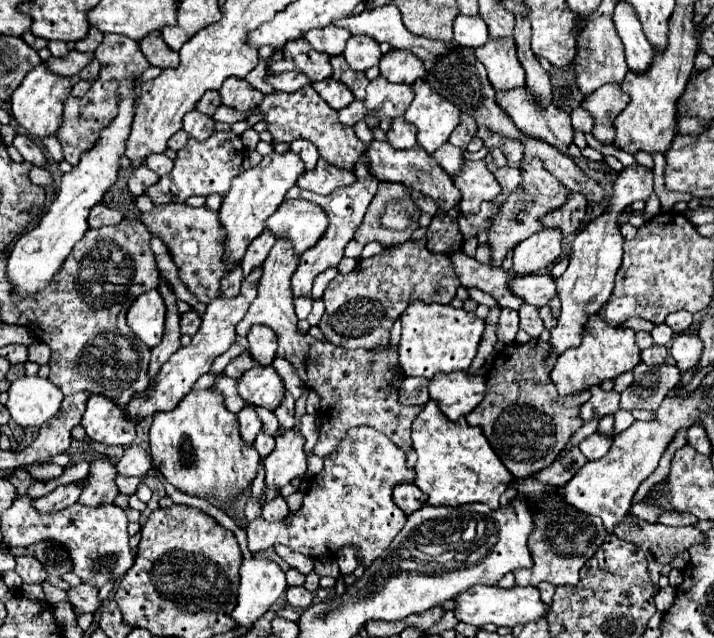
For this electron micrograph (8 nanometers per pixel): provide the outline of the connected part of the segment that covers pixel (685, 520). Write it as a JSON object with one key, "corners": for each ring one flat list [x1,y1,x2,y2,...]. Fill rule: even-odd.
{"corners":[[664,512,658,516,658,522,660,524,666,524,666,526,692,526,696,524,696,516,692,514,680,514,680,512]]}

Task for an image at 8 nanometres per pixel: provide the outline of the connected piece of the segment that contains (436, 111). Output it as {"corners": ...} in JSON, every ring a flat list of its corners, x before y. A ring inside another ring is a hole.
{"corners":[[416,80,412,88,416,98,404,118,418,128,418,144,432,154,448,142,452,130,460,124,460,110,438,92,432,92,426,80]]}

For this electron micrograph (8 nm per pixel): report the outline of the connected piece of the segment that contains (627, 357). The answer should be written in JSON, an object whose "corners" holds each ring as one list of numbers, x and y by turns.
{"corners":[[592,316,588,320,588,328,584,332,582,344,558,356,556,366,550,372,550,378,556,384,558,394,568,396,588,390,592,386,600,386,604,380,614,380,622,372,634,370,636,364,640,364,640,348,634,342,634,330,614,328,608,326,600,316]]}

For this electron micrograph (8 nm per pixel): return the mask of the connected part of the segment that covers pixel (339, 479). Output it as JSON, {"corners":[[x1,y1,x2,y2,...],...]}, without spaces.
{"corners":[[358,426,346,432,338,448,324,458,324,468,310,480,304,506,294,512,290,526,258,518,248,524,250,552,266,550,274,544,290,546,308,558,332,558,340,548,352,546,356,560,370,568,372,560,388,548,406,524,406,514,392,502,392,488,414,482,416,472,408,468,406,454,382,432,370,426]]}

